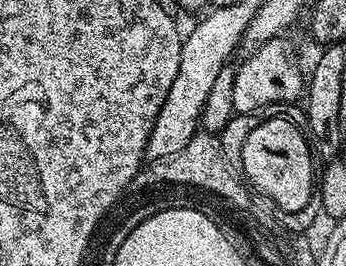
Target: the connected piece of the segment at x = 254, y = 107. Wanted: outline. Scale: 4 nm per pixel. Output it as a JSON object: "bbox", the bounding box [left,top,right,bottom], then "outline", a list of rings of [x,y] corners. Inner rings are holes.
{"bbox":[232,37,304,114],"outline":[[[285,37],[268,40],[263,46],[253,47],[249,51],[251,54],[242,63],[237,63],[232,86],[232,104],[234,105],[235,114],[258,114],[268,104],[297,103],[303,97],[304,72],[302,76],[302,66],[298,63],[297,56],[294,55],[293,44],[286,41]]]}

